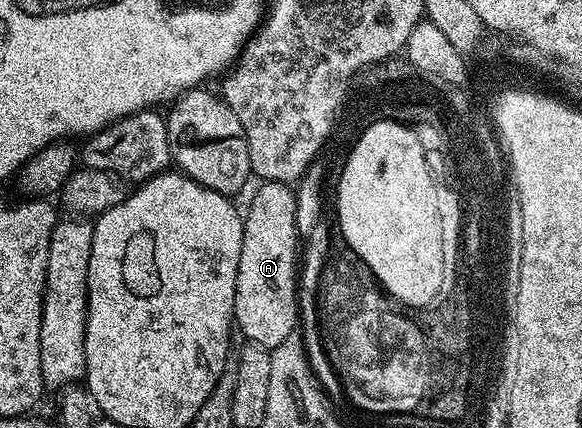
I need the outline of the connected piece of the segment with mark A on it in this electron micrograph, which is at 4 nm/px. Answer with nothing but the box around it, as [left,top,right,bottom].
[234,180,300,350]

